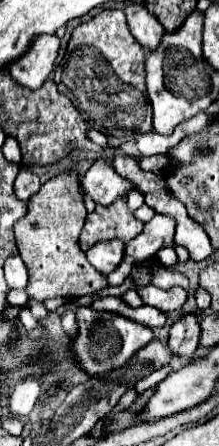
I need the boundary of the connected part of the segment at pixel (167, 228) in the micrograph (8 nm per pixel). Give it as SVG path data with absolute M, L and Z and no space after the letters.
M155 215L135 239L125 243L123 261L147 261L161 247L173 247L173 233L175 221L165 215Z

